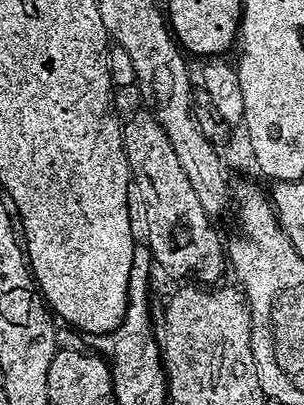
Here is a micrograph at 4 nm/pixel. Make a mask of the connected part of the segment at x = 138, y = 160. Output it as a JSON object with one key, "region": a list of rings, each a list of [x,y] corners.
{"region":[[[141,112],[125,118],[122,126],[122,146],[130,164],[132,183],[140,190],[140,200],[144,202],[144,211],[148,218],[148,239],[145,244],[149,245],[150,254],[159,270],[163,269],[174,277],[195,277],[198,280],[195,282],[206,287],[217,286],[223,280],[222,272],[227,272],[228,269],[224,241],[222,245],[217,231],[214,230],[215,222],[204,211],[192,183],[188,183],[188,175],[184,175],[184,167],[180,167],[180,159],[176,159],[176,151],[172,151],[172,143],[164,127],[160,127],[153,113]]]}

